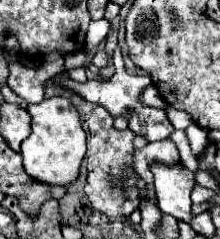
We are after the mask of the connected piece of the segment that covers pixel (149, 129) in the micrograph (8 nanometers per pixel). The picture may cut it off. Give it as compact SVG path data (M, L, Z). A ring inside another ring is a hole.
M116 48L116 54L114 54L114 64L116 64L116 72L114 72L114 78L106 80L106 82L99 82L95 80L87 80L86 82L76 82L72 80L68 74L58 74L54 78L54 82L78 96L82 96L84 100L88 102L94 102L94 104L100 104L104 106L114 118L116 116L126 116L128 118L128 128L138 134L138 136L144 136L148 142L154 142L154 140L166 140L170 134L172 134L172 124L168 122L166 118L166 112L160 110L160 108L148 108L146 104L140 102L140 94L144 92L146 86L152 84L150 76L134 76L134 74L128 74L124 70L124 62L122 62L122 54L120 54L120 48Z

